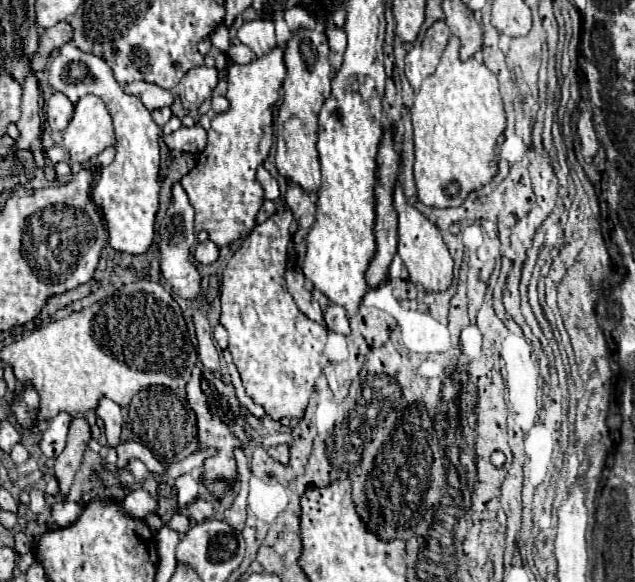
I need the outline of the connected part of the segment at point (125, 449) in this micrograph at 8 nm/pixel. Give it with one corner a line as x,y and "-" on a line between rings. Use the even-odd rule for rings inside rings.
137,441
119,443
119,461
117,461
117,465
125,465
131,459
141,459
151,471
157,471
157,473
161,473
165,469
165,465
159,463
145,445
141,445

